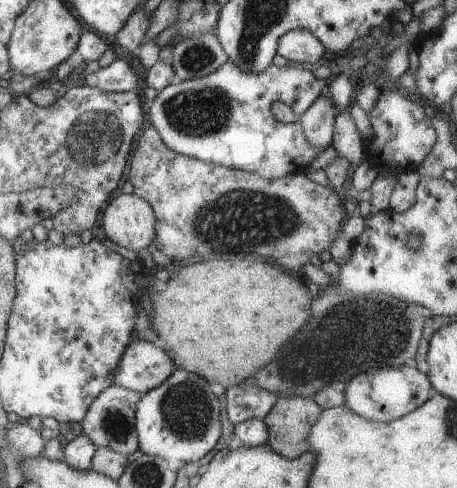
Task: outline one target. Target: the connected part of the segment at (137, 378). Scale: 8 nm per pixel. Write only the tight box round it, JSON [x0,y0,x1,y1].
[113,339,177,394]

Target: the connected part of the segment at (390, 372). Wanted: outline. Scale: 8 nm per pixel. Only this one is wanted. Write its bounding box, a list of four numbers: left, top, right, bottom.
[344,363,431,423]

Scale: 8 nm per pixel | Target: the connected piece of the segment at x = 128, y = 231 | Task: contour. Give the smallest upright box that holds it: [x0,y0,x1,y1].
[102,194,155,252]

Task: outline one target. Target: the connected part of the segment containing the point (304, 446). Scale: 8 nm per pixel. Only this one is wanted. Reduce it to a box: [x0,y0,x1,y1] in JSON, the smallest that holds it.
[263,397,322,458]

